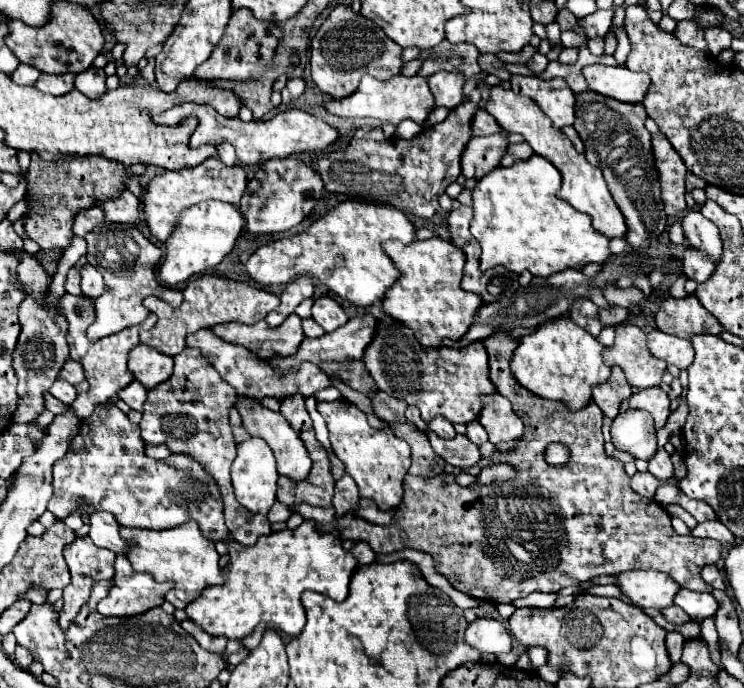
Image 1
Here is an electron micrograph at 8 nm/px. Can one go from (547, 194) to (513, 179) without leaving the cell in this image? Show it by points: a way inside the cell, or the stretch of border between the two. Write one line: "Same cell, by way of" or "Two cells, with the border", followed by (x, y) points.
Same cell, by way of (533, 174)

